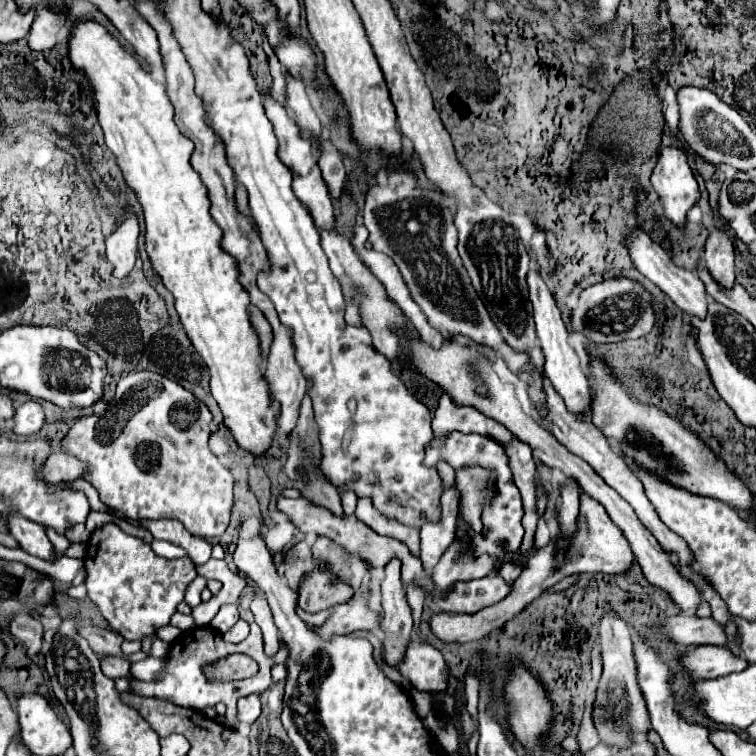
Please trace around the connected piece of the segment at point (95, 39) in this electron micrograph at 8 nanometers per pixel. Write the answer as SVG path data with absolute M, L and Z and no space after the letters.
M77 22L77 28L69 38L69 56L73 66L83 70L93 84L95 108L99 124L105 132L105 142L115 154L125 182L135 190L143 206L145 250L153 270L163 278L165 288L175 296L175 310L187 330L189 340L195 344L195 350L209 366L211 394L225 416L225 426L233 432L235 442L241 448L253 454L263 454L269 450L275 434L275 404L271 404L267 382L263 380L261 372L263 358L259 350L259 338L251 328L247 312L249 296L243 292L243 286L235 276L235 262L219 248L221 232L219 226L211 220L207 190L203 188L199 174L191 168L189 162L193 144L179 132L177 124L173 122L173 104L165 94L165 84L157 84L147 72L143 72L139 62L127 54L121 44L97 22Z

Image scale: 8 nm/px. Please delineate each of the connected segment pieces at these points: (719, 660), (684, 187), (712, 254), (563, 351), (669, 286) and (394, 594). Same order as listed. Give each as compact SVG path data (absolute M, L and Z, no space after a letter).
M725 646L687 648L679 662L693 680L719 678L747 668L747 660L731 654Z
M663 148L651 182L663 204L663 216L677 228L685 228L687 212L699 200L697 180L687 164L687 156L679 148Z
M711 230L707 244L705 244L705 252L703 252L703 260L707 264L709 274L715 278L715 282L719 282L719 286L723 288L733 288L735 282L735 250L733 250L733 242L727 238L725 232L721 230Z
M531 272L527 276L527 284L529 284L529 298L531 298L531 304L533 304L537 338L539 338L543 356L545 356L545 374L551 380L551 386L555 388L555 392L563 398L567 410L571 414L575 414L577 418L585 418L591 412L591 392L589 392L589 384L587 384L587 374L581 368L579 356L575 354L575 350L571 348L571 344L567 340L567 328L561 320L555 298L553 298L551 290L547 288L547 284L543 282L543 278L535 272Z
M631 232L631 236L627 238L627 248L631 248L631 258L635 260L637 270L643 276L647 276L653 284L657 284L685 314L695 316L699 320L703 320L707 316L707 294L705 294L703 282L693 272L677 268L671 262L669 254L663 252L663 248L659 244L655 244L649 234L645 234L645 232Z
M391 560L391 564L387 564L381 592L383 592L381 630L385 634L383 660L385 664L397 668L403 662L405 650L413 636L411 608L403 598L403 582L399 580L399 560Z

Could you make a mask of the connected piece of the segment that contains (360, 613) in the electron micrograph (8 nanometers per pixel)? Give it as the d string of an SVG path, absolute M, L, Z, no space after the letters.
M369 576L363 578L363 584L357 590L353 600L333 606L331 616L325 620L325 624L313 626L313 632L321 640L331 640L333 636L339 636L339 634L349 634L355 630L371 630L379 626L379 614L367 608L367 600L369 600L367 582L369 582Z

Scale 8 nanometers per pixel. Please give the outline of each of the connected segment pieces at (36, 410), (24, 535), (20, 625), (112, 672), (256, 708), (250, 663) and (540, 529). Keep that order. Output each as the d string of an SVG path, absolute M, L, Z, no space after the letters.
M29 400L29 402L23 402L21 406L15 408L13 420L15 420L13 432L17 436L31 436L31 434L39 432L39 428L43 426L45 414L43 414L43 408L39 402Z
M11 516L9 532L27 554L37 556L47 562L57 560L53 552L53 544L49 542L45 534L45 528L39 528L37 524L31 524L31 520L23 520L21 516Z
M19 614L11 620L9 624L9 632L23 642L27 656L35 656L41 650L41 642L43 642L43 624L39 620L35 620L29 614Z
M99 656L99 662L101 662L101 670L111 680L125 678L129 674L129 668L131 668L131 662L121 656Z
M257 694L243 696L243 698L237 702L237 720L239 720L239 722L253 724L253 722L257 720L259 712L261 712L261 704L259 704L259 696L257 696Z
M231 654L206 667L205 674L209 680L231 681L249 678L257 670L259 670L259 666L247 654Z
M539 518L539 522L537 522L537 532L535 532L535 540L533 540L533 548L535 548L535 550L543 548L543 544L547 544L547 540L549 540L549 528L547 528L545 520Z

